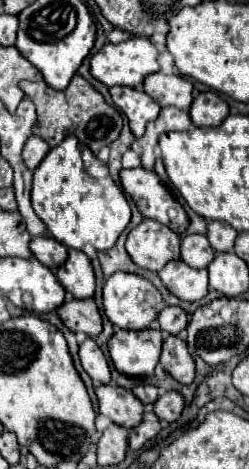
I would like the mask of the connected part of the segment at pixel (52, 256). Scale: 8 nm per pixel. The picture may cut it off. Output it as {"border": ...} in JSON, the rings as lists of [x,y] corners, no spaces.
{"border":[[[32,238],[30,242],[30,252],[32,256],[42,262],[44,266],[48,266],[50,270],[62,266],[62,262],[66,260],[66,254],[68,254],[68,248],[62,246],[60,242],[56,242],[54,238]]]}

